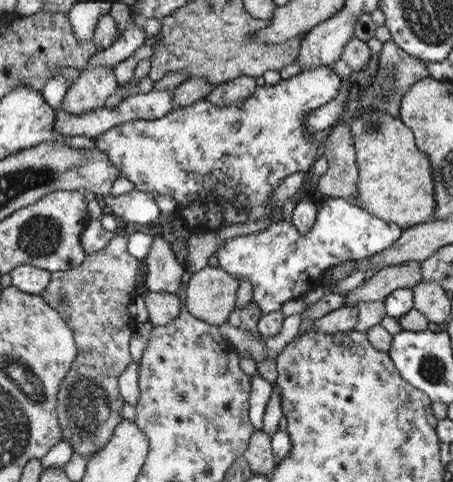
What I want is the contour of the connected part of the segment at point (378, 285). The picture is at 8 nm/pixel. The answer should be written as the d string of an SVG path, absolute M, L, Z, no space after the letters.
M405 262L401 266L391 266L379 270L367 282L357 286L355 290L347 290L343 294L343 306L357 308L359 302L383 302L385 296L395 292L397 288L415 288L421 282L419 262Z

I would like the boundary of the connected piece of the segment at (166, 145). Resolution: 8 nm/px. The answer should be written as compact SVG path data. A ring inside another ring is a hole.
M321 66L321 68L311 68L311 70L303 70L303 72L297 74L297 76L291 76L291 78L287 78L287 80L281 80L281 82L277 82L275 86L267 86L267 84L265 84L265 86L257 86L257 90L255 90L247 100L243 100L243 102L239 102L239 104L215 106L213 102L209 102L209 100L203 98L203 100L199 100L199 102L193 102L193 104L183 106L183 108L179 108L179 110L173 110L173 112L165 114L163 118L123 122L123 124L113 126L113 128L109 128L107 132L103 132L103 134L95 140L95 146L97 146L97 150L105 152L107 158L113 162L113 166L115 166L115 170L117 170L117 176L129 180L129 182L135 186L137 192L147 192L147 194L157 192L159 196L169 196L169 198L173 198L173 200L177 202L177 208L175 208L175 212L173 212L175 224L177 224L177 226L183 226L189 234L209 234L209 232L221 230L221 228L225 228L225 226L227 226L227 228L229 228L229 226L245 226L245 224L251 224L251 222L271 222L271 224L273 224L273 222L281 220L281 216L283 216L283 204L277 202L277 198L273 196L273 192L277 192L277 188L283 184L285 176L289 176L289 174L293 174L293 172L301 172L301 170L307 172L309 166L317 160L319 142L313 140L313 134L315 134L317 130L311 130L309 124L305 122L305 120L307 120L307 114L309 114L311 110L315 110L315 108L327 104L331 98L335 98L339 86L341 86L341 78L339 78L333 70L329 70L329 68L325 68L325 66Z

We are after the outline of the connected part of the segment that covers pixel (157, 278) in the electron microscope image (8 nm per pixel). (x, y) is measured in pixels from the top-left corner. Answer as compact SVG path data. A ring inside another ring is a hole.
M157 234L153 236L153 244L149 248L149 254L145 256L147 264L147 288L149 292L159 294L175 294L181 284L181 274L185 268L181 268L179 262L175 262L173 252L169 250L171 242L165 242Z

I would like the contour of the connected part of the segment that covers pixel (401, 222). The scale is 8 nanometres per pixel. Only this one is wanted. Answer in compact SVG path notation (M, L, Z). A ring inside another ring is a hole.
M375 106L361 108L357 114L345 116L345 124L349 124L357 148L357 206L385 222L397 224L403 230L413 228L417 224L427 224L437 210L433 168L425 152L417 148L413 132L399 120L399 116L391 116Z

